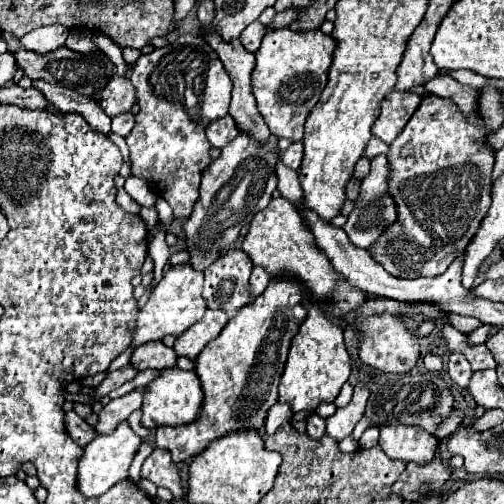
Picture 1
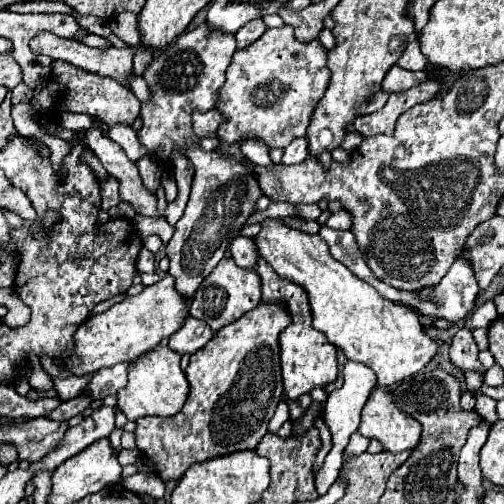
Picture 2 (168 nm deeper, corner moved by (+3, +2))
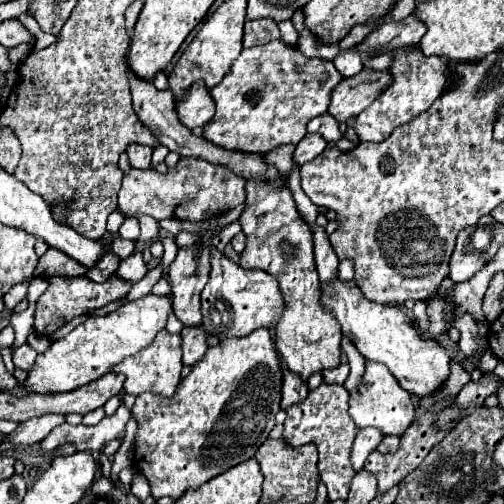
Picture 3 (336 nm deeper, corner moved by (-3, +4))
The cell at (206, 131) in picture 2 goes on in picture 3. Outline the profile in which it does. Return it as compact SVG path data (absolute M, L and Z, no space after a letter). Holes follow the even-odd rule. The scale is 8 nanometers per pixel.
M196 83L192 85L186 99L182 101L176 99L176 111L180 123L188 129L194 129L194 127L204 127L208 121L212 121L216 105L204 83Z

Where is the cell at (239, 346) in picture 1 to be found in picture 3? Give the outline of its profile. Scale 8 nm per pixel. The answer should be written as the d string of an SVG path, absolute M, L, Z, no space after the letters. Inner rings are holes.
M266 327L252 331L246 337L224 339L212 345L202 361L180 381L174 397L164 399L154 393L142 393L136 397L132 413L138 421L134 467L150 481L152 497L164 495L178 499L184 491L196 489L222 471L252 459L256 449L268 439L274 427L274 415L280 411L282 399L282 361L274 347L272 335Z

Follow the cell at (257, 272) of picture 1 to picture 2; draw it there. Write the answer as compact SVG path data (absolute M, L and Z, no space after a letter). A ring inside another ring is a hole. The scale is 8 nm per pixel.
M238 235L232 241L232 245L230 245L230 255L232 255L234 263L238 263L240 267L252 269L254 263L256 263L256 259L258 259L258 249L256 249L254 239L244 237L244 235Z

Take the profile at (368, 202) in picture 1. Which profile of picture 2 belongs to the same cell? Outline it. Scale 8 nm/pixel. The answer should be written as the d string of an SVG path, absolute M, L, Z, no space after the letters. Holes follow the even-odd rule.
M338 211L334 215L330 215L330 219L326 221L326 225L330 229L350 229L350 215L344 211Z

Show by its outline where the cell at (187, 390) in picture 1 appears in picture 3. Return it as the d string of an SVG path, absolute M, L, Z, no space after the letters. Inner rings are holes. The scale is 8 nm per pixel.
M160 331L156 339L144 347L140 353L128 357L120 365L112 367L116 373L126 375L126 393L128 395L140 395L140 393L156 393L162 397L172 397L176 393L176 387L180 383L180 371L182 371L182 349L180 349L180 335L172 335L168 331Z

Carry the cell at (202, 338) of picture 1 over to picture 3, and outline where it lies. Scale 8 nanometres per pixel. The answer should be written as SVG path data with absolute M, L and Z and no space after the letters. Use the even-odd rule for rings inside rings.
M184 327L182 335L182 363L194 365L200 361L208 349L208 333L202 327Z

